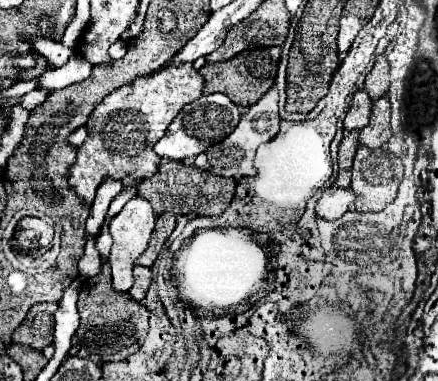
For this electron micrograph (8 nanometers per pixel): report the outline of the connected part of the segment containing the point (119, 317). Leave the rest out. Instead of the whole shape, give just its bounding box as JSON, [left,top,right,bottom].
[75,264,149,364]

